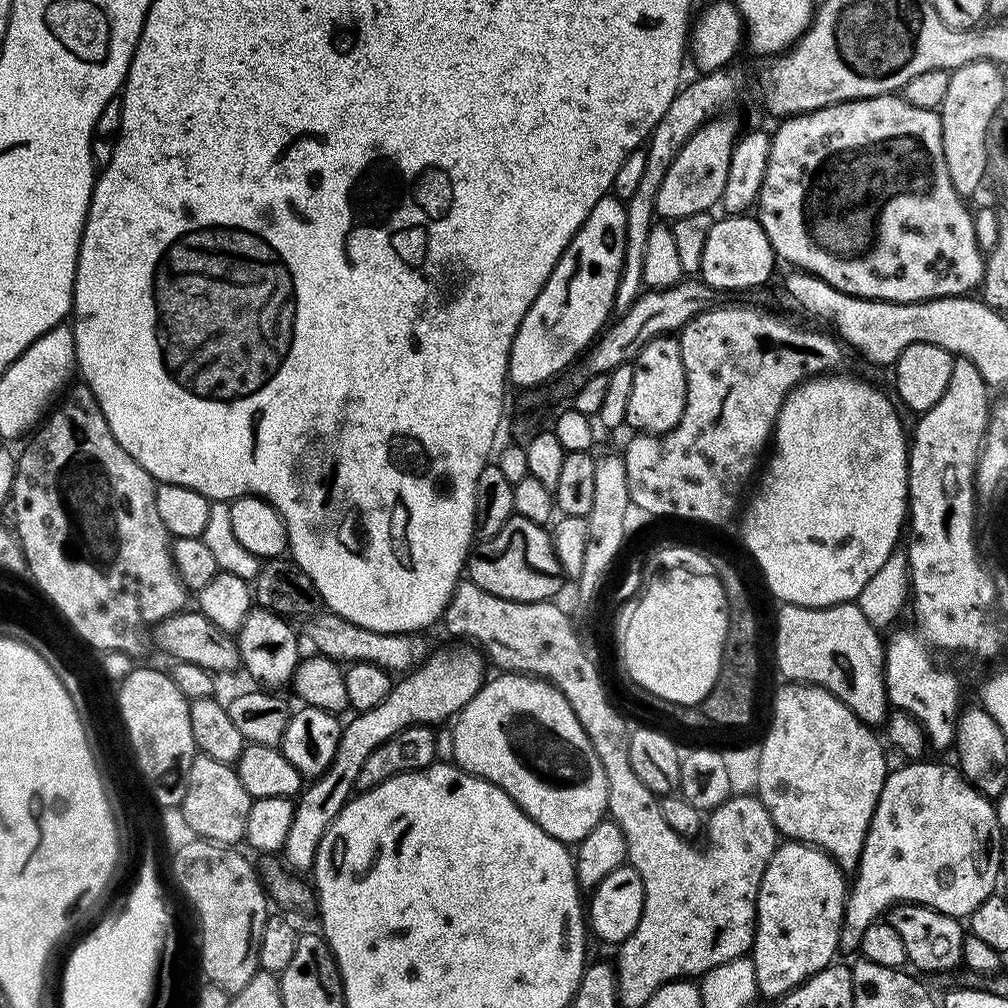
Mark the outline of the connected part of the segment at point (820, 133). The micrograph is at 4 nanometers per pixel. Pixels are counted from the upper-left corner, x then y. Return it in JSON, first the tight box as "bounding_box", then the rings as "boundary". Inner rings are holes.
{"bounding_box":[758,94,985,304],"boundary":[[[889,94],[847,100],[841,104],[822,106],[818,110],[789,114],[779,121],[776,132],[771,133],[770,158],[766,162],[766,178],[762,178],[762,190],[758,201],[758,219],[770,246],[777,257],[788,266],[795,266],[799,271],[808,272],[811,276],[822,278],[830,286],[842,290],[851,296],[861,296],[867,300],[889,300],[913,304],[923,300],[937,300],[947,296],[967,296],[981,287],[984,276],[985,253],[974,238],[972,212],[967,208],[965,197],[954,190],[950,182],[950,173],[946,171],[946,154],[942,154],[942,122],[936,110],[922,110],[910,106],[903,95]]]}

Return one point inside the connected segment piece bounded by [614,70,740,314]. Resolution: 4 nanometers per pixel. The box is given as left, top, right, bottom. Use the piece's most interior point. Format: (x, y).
(708, 97)

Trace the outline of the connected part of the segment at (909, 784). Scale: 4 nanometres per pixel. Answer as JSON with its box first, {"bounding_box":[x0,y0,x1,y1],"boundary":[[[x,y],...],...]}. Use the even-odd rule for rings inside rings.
{"bounding_box":[839,762,1002,953],"boundary":[[[908,762],[897,770],[889,771],[887,778],[882,786],[882,794],[878,798],[878,806],[872,815],[872,821],[868,827],[866,834],[866,842],[862,846],[862,854],[860,855],[860,865],[857,866],[854,879],[851,881],[850,891],[846,896],[846,907],[844,909],[844,925],[840,931],[839,951],[855,953],[860,946],[860,939],[868,925],[877,923],[878,918],[883,917],[885,913],[896,907],[898,904],[924,904],[927,908],[938,910],[947,916],[955,916],[957,918],[967,918],[971,916],[974,909],[982,906],[982,902],[986,902],[986,898],[993,895],[997,891],[996,879],[1000,876],[1000,835],[1002,829],[999,819],[996,816],[996,809],[993,801],[987,800],[982,796],[976,788],[972,787],[959,771],[951,763],[948,764],[924,764],[925,762]]]}

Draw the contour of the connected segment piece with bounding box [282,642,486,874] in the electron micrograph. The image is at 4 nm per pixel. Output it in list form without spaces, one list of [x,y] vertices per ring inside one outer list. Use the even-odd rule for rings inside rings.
[[[456,642],[445,652],[433,651],[424,663],[393,683],[390,694],[386,694],[386,702],[374,706],[374,710],[356,712],[353,720],[341,727],[334,762],[330,762],[324,773],[309,783],[312,784],[309,788],[307,785],[301,791],[295,801],[294,818],[282,849],[283,863],[293,873],[304,874],[311,869],[326,830],[357,791],[356,779],[373,750],[415,724],[440,726],[451,721],[485,684],[484,664],[486,657],[483,651],[468,642]]]

